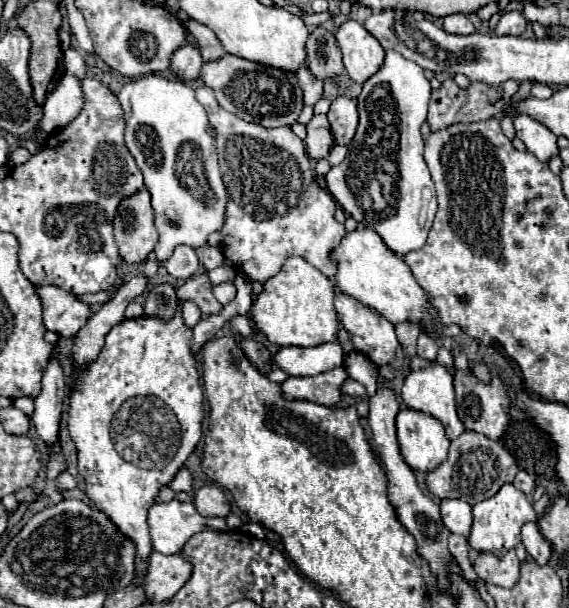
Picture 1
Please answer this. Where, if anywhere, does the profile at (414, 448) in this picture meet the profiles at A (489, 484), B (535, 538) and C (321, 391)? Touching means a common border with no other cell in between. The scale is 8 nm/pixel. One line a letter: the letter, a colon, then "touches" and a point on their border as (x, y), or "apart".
A: touches (444, 460)
B: apart
C: apart

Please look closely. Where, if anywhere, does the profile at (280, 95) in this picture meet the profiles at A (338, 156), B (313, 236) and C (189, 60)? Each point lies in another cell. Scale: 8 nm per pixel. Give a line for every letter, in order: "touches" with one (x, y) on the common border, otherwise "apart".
A: apart
B: touches (238, 116)
C: touches (200, 71)

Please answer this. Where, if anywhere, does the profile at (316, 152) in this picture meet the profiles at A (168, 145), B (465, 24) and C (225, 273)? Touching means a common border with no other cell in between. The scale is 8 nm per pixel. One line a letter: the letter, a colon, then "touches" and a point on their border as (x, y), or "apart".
A: apart
B: apart
C: apart

